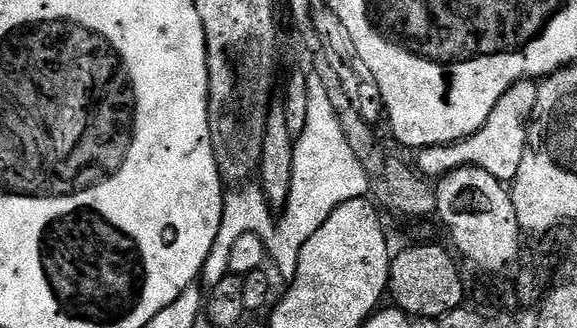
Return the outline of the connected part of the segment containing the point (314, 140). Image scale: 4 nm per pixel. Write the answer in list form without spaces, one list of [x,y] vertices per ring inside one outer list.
[[[312,94],[308,98],[308,120],[303,132],[294,142],[294,165],[292,166],[292,190],[281,213],[282,221],[274,225],[275,209],[266,201],[261,187],[242,186],[225,197],[222,205],[222,221],[220,234],[216,234],[216,242],[208,254],[202,267],[201,283],[207,286],[219,284],[228,275],[228,254],[236,238],[243,234],[256,234],[266,247],[267,257],[278,267],[278,272],[285,278],[292,278],[298,269],[298,252],[328,222],[328,218],[337,208],[353,205],[354,200],[364,197],[370,190],[370,179],[364,174],[364,166],[352,154],[352,146],[348,146],[348,138],[344,138],[344,130],[340,130],[340,122],[336,110],[332,110],[332,102],[324,94]]]

